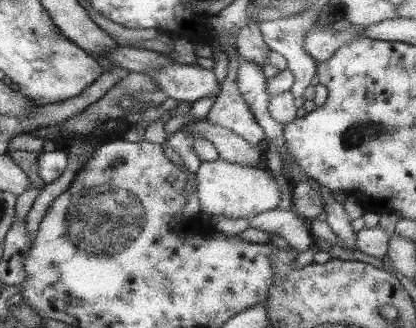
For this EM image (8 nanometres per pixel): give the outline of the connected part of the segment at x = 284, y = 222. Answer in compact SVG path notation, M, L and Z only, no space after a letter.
M275 208L257 215L250 220L247 228L257 228L278 235L297 252L306 251L314 244L307 227L307 218L292 209Z

